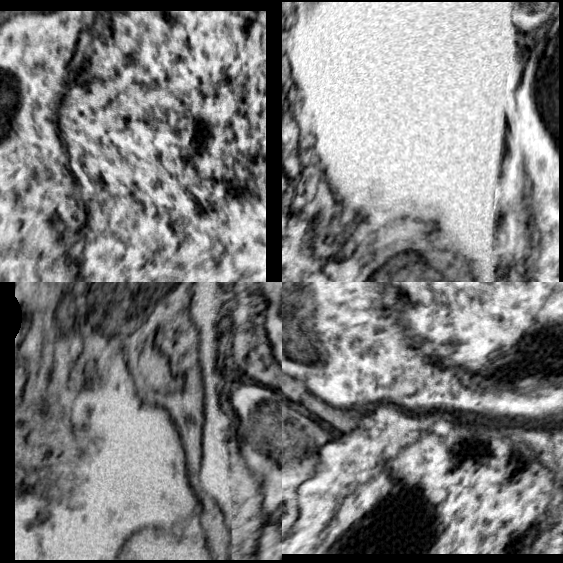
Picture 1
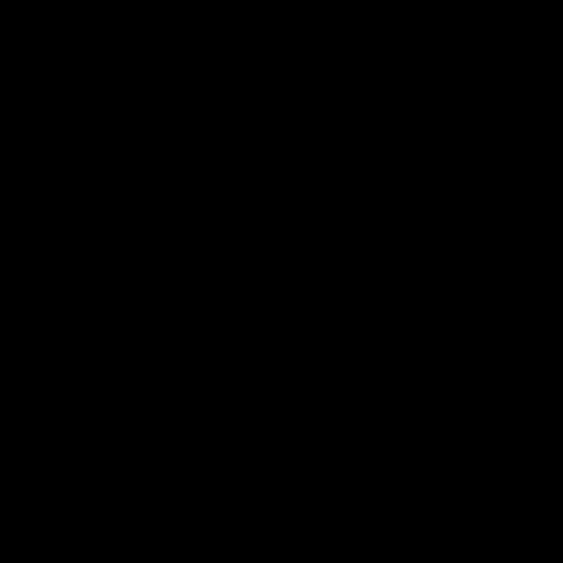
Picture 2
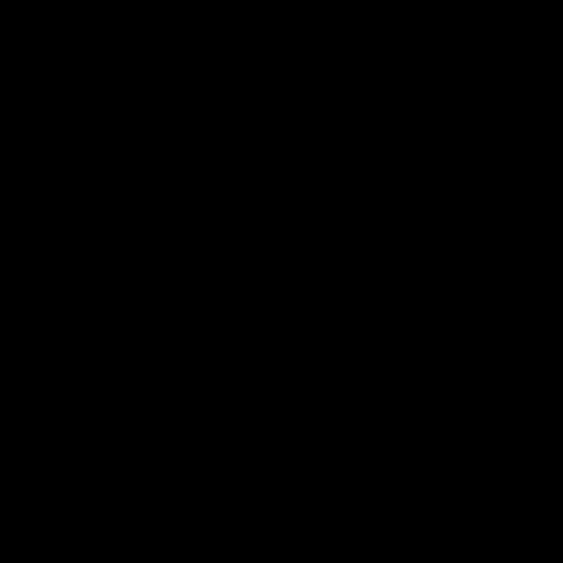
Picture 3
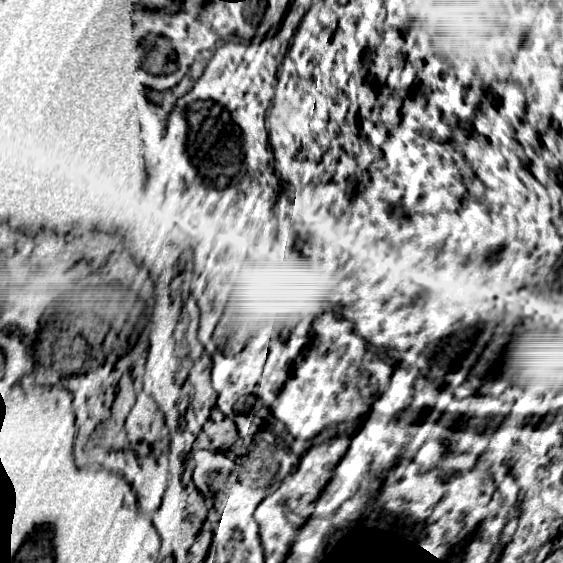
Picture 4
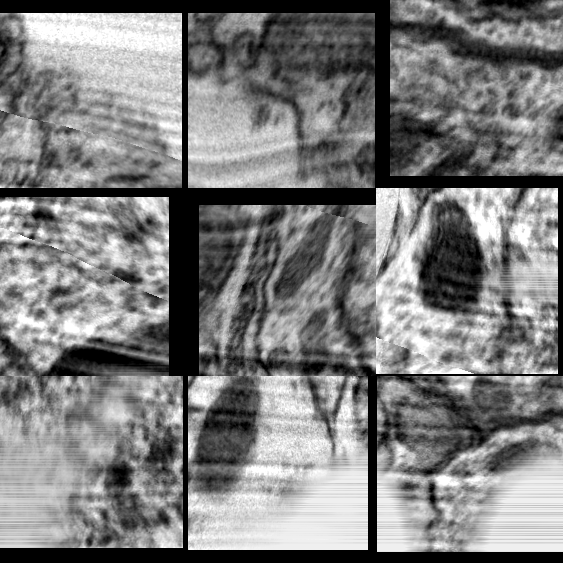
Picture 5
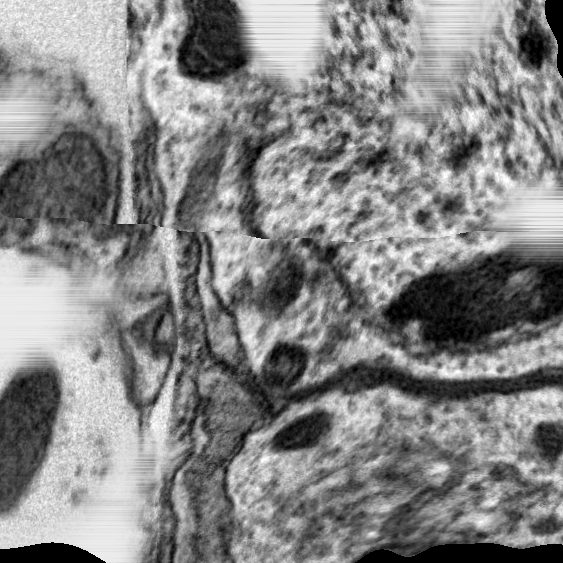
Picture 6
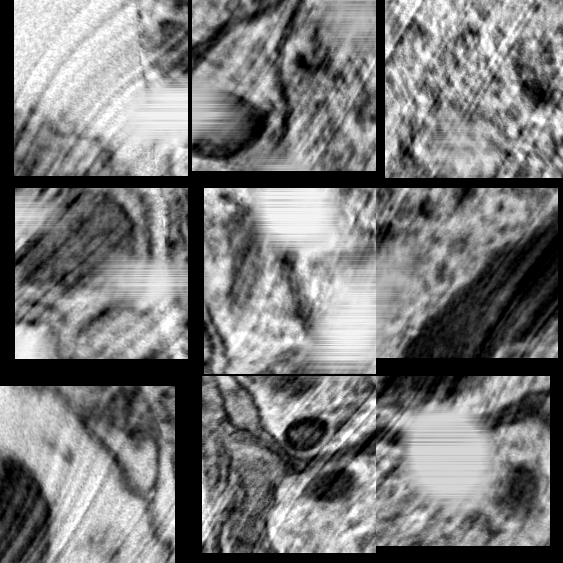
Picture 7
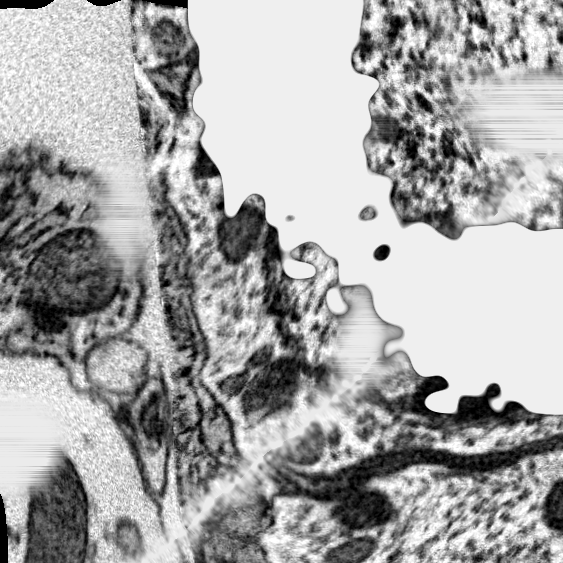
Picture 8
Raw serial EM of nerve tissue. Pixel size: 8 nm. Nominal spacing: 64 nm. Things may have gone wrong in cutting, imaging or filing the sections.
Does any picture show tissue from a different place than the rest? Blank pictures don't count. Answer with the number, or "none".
none

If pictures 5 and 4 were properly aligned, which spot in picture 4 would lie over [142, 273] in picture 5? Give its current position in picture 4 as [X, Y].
[498, 237]

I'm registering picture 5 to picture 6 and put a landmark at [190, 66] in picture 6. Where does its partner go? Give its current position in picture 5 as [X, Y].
[427, 287]

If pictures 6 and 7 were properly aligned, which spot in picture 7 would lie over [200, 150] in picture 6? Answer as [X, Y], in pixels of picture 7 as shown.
[237, 237]

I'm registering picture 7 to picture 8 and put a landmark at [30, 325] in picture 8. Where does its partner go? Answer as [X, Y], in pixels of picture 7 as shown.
[34, 289]

